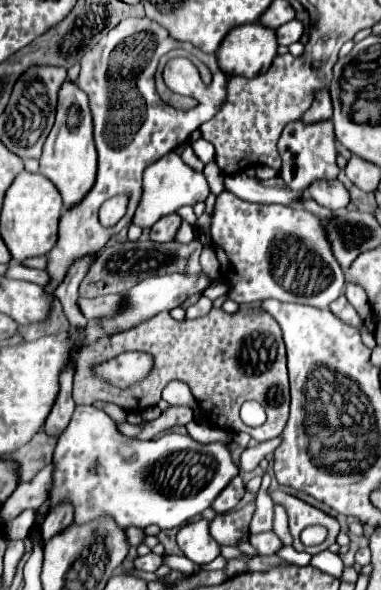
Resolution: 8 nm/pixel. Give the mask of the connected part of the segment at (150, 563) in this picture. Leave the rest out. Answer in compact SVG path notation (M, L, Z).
M149 553L149 555L145 555L145 557L137 557L137 559L133 561L133 565L135 565L135 569L153 573L153 571L161 565L161 557L155 555L155 553Z

